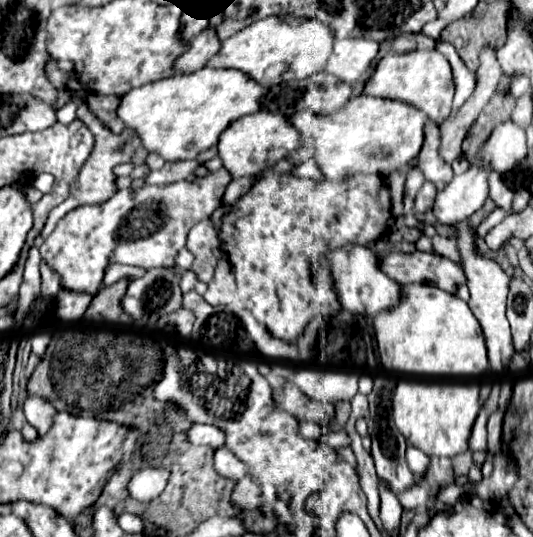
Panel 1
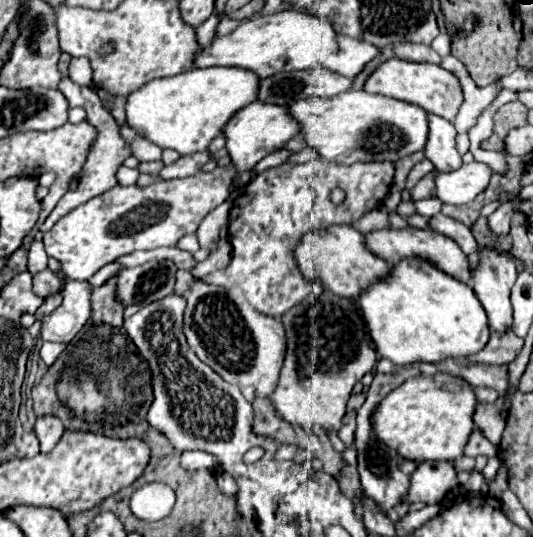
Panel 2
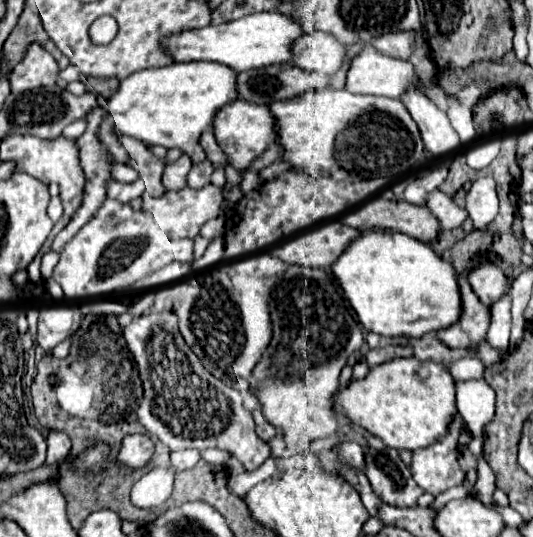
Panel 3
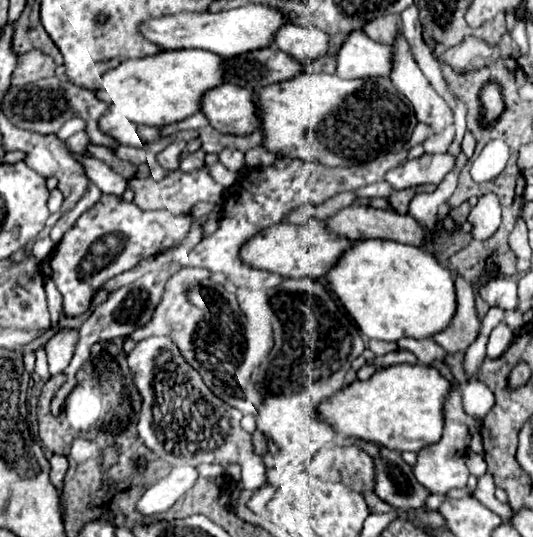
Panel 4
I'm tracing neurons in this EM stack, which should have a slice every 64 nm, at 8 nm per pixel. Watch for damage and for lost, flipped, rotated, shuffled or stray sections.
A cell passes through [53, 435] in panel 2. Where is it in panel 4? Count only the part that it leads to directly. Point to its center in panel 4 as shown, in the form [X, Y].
[60, 464]

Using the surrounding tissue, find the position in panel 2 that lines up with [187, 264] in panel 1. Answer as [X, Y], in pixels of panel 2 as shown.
[195, 246]

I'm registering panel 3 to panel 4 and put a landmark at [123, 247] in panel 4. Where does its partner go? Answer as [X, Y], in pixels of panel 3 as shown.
[127, 260]

